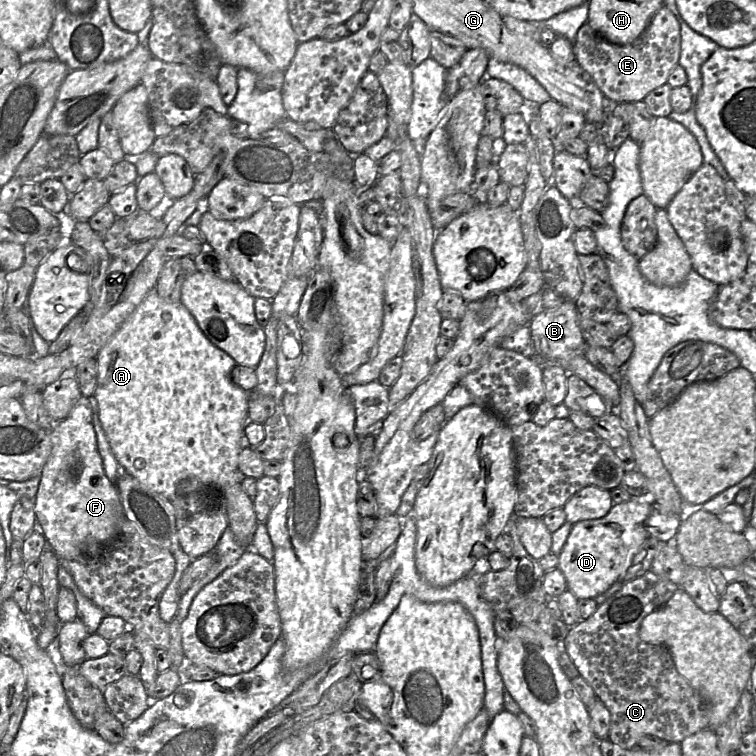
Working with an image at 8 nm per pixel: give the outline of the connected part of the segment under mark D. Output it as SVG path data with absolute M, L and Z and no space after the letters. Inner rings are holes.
M631 498L628 502L613 505L603 518L582 520L572 525L558 556L557 568L564 574L568 590L577 599L596 598L625 573L633 555L649 536L646 520L651 510L651 504L641 498Z

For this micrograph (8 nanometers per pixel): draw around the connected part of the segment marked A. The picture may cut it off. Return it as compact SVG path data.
M155 291L150 292L141 304L133 311L118 331L99 351L96 356L98 366L97 385L93 397L98 404L98 415L102 428L106 434L111 450L120 466L139 481L146 489L158 493L171 500L177 492L178 486L183 481L197 481L202 485L218 487L224 493L228 527L237 542L250 545L257 526L253 500L245 493L242 487L242 476L238 468L239 454L245 445L244 429L249 422L248 417L248 392L233 383L231 371L236 365L235 360L225 351L216 347L202 332L195 318L182 303L168 303Z

